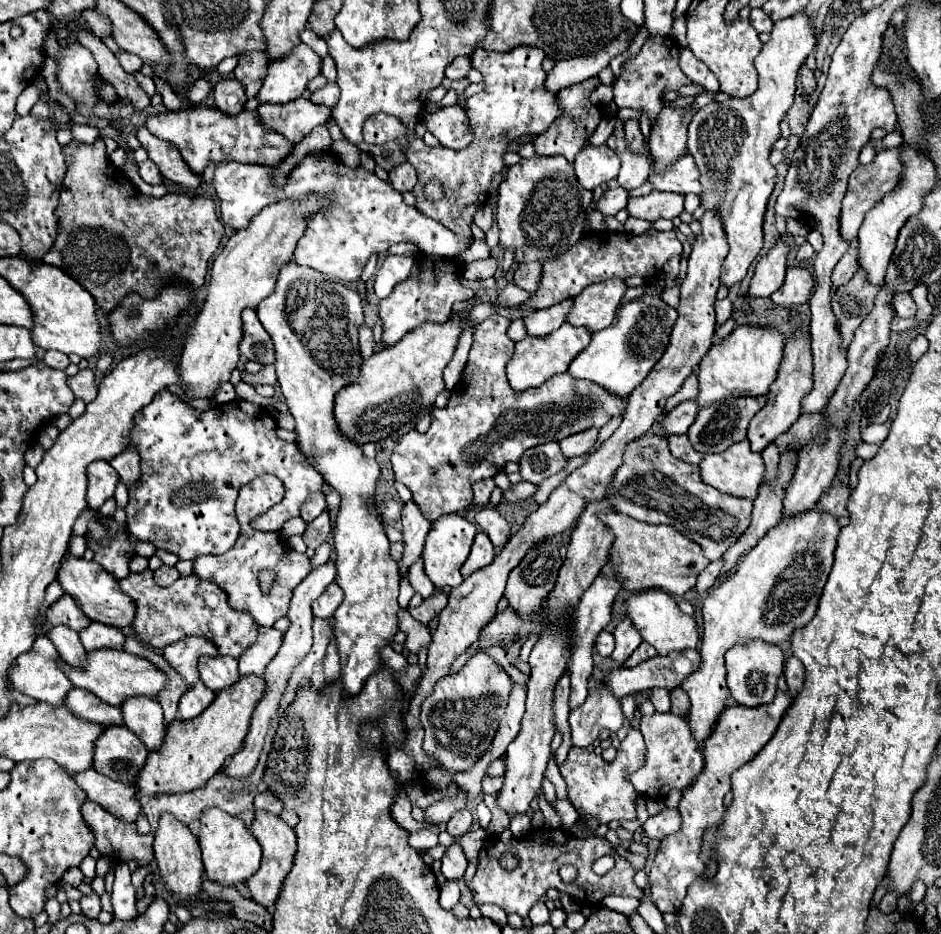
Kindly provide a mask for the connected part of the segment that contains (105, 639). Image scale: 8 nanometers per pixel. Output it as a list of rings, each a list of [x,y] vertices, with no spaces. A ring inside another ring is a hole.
[[[92,621],[82,633],[80,633],[82,645],[86,651],[94,649],[120,649],[124,643],[124,633],[118,627],[108,627],[102,623]]]

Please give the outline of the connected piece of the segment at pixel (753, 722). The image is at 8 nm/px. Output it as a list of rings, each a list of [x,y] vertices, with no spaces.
[[[778,691],[774,701],[768,705],[760,705],[756,709],[748,709],[742,705],[734,705],[724,709],[712,739],[706,741],[704,745],[704,771],[696,777],[696,781],[684,789],[682,801],[678,805],[678,811],[682,815],[682,827],[664,837],[654,865],[648,873],[648,881],[650,881],[650,897],[652,903],[662,911],[678,911],[682,907],[682,899],[686,895],[686,889],[690,883],[694,883],[698,877],[710,877],[716,871],[716,863],[712,863],[708,869],[706,865],[698,859],[700,853],[700,845],[702,845],[702,835],[708,827],[716,827],[720,825],[722,817],[724,817],[724,795],[732,789],[730,783],[730,775],[740,769],[742,765],[746,765],[748,761],[752,761],[760,749],[774,737],[784,713],[788,711],[788,707],[792,705],[792,697],[788,693]]]

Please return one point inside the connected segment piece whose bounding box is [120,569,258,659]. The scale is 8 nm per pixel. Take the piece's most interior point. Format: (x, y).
(190, 606)

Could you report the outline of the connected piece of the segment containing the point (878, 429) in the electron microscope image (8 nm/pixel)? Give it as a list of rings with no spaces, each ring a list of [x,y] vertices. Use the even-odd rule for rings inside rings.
[[[882,423],[882,425],[868,425],[862,431],[862,441],[866,441],[866,443],[882,443],[886,439],[888,431],[890,431],[890,427],[886,423]]]

